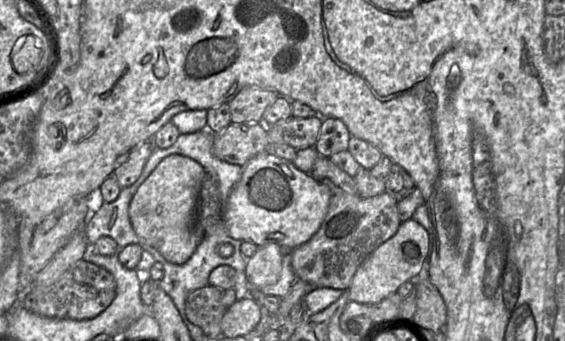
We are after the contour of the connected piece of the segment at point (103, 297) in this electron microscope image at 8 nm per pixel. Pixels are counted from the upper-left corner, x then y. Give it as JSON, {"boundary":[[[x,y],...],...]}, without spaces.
{"boundary":[[[85,259],[78,261],[50,285],[34,285],[22,298],[22,306],[43,317],[74,320],[92,319],[101,314],[116,297],[116,281],[105,268]]]}

